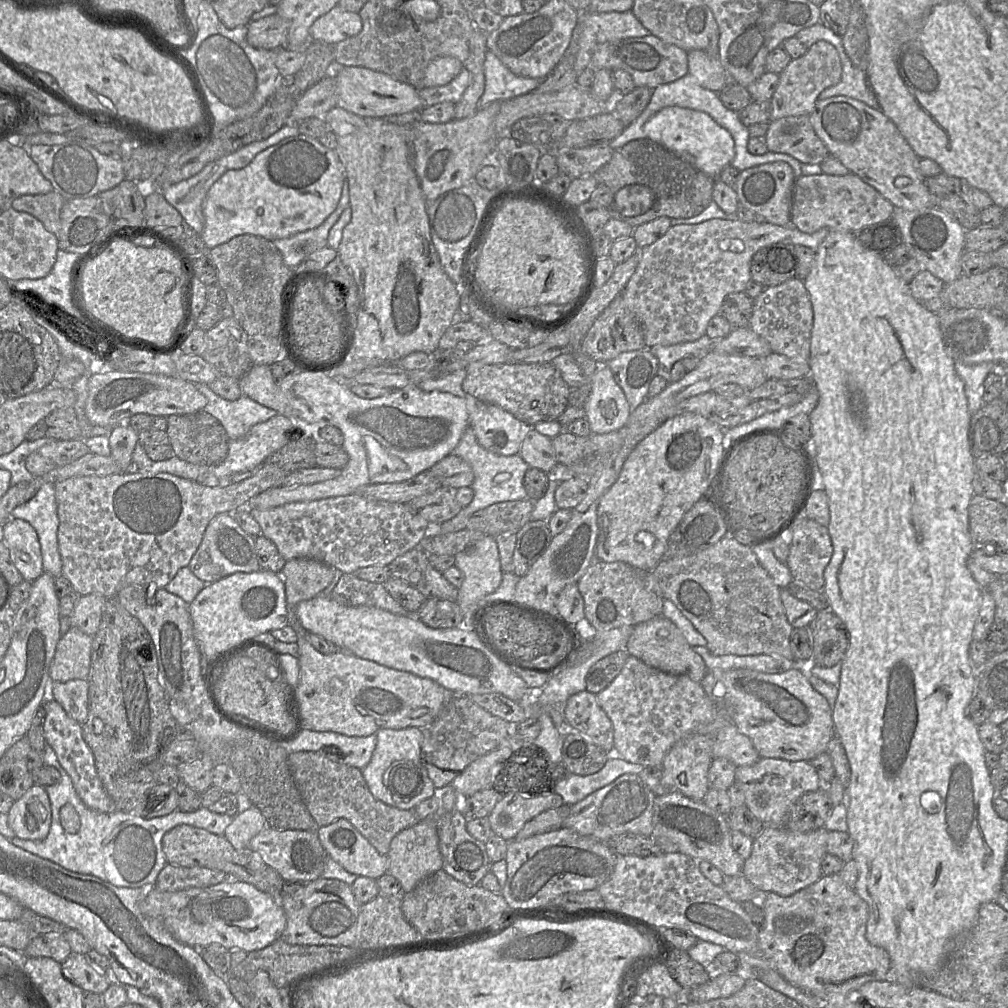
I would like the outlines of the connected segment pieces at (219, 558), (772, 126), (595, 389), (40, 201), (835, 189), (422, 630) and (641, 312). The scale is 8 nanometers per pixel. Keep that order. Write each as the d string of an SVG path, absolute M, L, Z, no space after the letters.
M232 513L216 515L208 524L202 541L188 564L191 572L205 583L214 583L237 572L260 571L255 551L255 538L248 535Z
M806 115L770 121L763 140L768 151L790 155L804 164L820 165L830 155Z
M599 365L591 380L585 418L591 434L607 434L623 428L631 413L621 387L607 365Z
M53 190L46 194L16 197L9 202L9 205L18 212L35 217L47 231L58 235L61 229L61 209L64 203L64 197Z
M801 176L793 187L791 223L800 231L811 234L820 229L855 233L858 230L892 218L894 206L858 176Z
M318 595L296 606L303 628L322 636L337 650L380 665L429 678L455 695L499 693L514 702L531 689L502 656L494 652L480 632L428 627L417 617L401 616L371 606L344 606L331 596Z
M710 219L699 224L671 226L657 241L641 251L635 272L622 291L627 307L636 315L647 348L694 342L706 335L709 321L719 314L728 294L745 292L753 282L751 261L760 249L779 242L790 244L790 230L770 223Z

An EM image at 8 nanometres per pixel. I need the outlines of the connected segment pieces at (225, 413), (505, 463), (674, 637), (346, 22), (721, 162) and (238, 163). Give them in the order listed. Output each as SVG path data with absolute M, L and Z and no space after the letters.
M194 384L207 398L207 404L202 411L211 414L222 424L230 440L241 439L254 425L265 422L277 414L275 410L244 394L237 400L230 401L217 395L208 384Z
M470 426L465 429L459 443L451 454L461 457L471 466L474 473L474 481L471 485L474 497L470 504L463 507L454 518L440 525L429 524L427 527L427 536L457 532L465 529L468 520L475 512L492 504L528 499L523 480L529 466L519 454L504 456L485 449L478 443L475 432Z
M664 615L634 626L626 651L650 667L667 674L688 676L697 683L700 683L707 673L703 659L693 651L677 626Z
M337 5L315 20L310 27L310 37L313 41L335 45L359 34L362 27L358 13L346 11Z
M665 107L647 121L644 134L645 138L663 146L712 178L717 178L725 167L731 165L735 156L735 144L730 132L708 114L697 110Z
M286 124L267 139L252 142L241 147L235 152L208 163L196 175L175 183L169 186L167 189L163 190L162 195L167 200L167 202L170 203L180 213L184 223L190 226L196 233L201 234L205 224L202 204L211 186L228 170L237 170L246 167L261 151L277 144L285 138L297 136L299 134L300 132L297 128L297 124Z

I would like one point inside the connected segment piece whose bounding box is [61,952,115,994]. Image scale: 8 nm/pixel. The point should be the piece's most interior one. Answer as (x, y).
(76, 968)

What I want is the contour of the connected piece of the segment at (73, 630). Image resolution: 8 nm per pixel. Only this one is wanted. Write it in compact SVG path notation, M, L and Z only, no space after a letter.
M70 627L61 635L49 668L53 682L87 680L92 653L92 636L76 627Z

